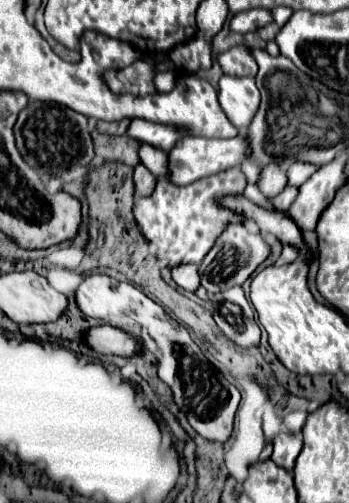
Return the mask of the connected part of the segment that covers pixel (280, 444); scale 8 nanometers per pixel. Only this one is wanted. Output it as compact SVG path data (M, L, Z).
M282 433L274 439L274 453L272 453L270 459L274 463L278 463L278 467L284 467L286 471L292 471L300 449L302 449L302 441L298 437Z

